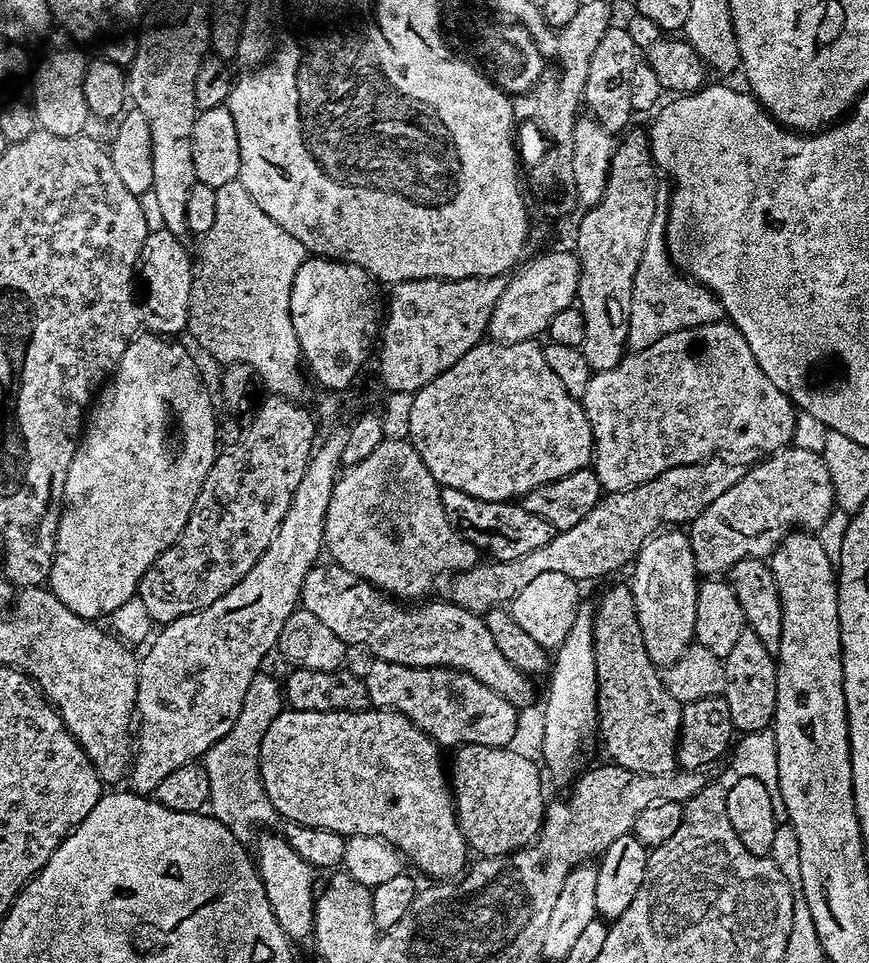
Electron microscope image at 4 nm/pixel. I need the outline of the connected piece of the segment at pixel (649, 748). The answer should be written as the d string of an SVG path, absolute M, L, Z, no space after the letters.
M627 583L616 584L600 596L592 621L592 643L596 645L597 686L599 688L598 728L604 739L607 759L626 770L642 774L666 774L677 771L676 743L680 741L682 704L670 694L656 665L647 656L639 622L636 620L634 598Z

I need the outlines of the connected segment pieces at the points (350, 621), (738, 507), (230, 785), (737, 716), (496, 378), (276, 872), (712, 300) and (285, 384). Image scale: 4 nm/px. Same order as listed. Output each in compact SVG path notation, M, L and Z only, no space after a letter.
M317 562L304 575L300 587L300 604L318 618L318 622L325 624L329 630L334 630L338 638L349 646L357 644L360 648L369 648L375 659L386 662L398 662L402 666L415 668L457 668L470 673L474 678L492 690L506 697L517 709L524 710L536 700L536 688L532 685L533 677L514 666L514 662L494 642L494 634L486 626L483 615L476 615L462 606L436 600L433 604L420 602L417 608L407 608L407 603L397 602L391 595L385 594L376 585L360 577L350 574L335 562Z
M789 446L761 460L764 461L749 472L745 471L740 481L691 522L690 537L697 573L716 578L747 556L771 557L789 532L819 530L834 511L834 486L821 453Z
M257 674L252 679L234 726L230 726L228 733L202 757L204 769L210 778L208 804L211 815L221 820L238 838L244 838L248 828L263 829L268 826L263 824L277 819L260 780L260 747L270 722L274 722L282 710L282 688L264 675Z
M745 627L742 634L738 634L738 642L734 642L734 650L723 657L725 668L724 691L722 693L726 706L730 706L732 727L737 733L757 732L769 727L776 718L776 699L778 686L776 685L776 656L762 646L758 634Z
M536 340L510 342L509 344L495 342L475 344L469 352L462 354L462 358L458 358L458 362L454 362L454 366L450 366L442 374L438 374L438 378L434 378L414 394L408 435L411 444L418 450L422 462L426 462L426 466L433 478L436 479L437 484L454 490L462 490L479 500L515 501L517 498L523 498L527 492L538 486L560 480L566 474L574 474L579 468L589 467L594 460L592 431L590 422L583 412L581 401L566 394L566 386L562 386L562 382L558 382L558 377L554 375L554 370L550 370L550 366L546 366L544 349Z
M265 831L254 848L254 863L260 873L260 880L266 890L266 898L270 898L270 906L278 918L284 933L293 941L299 942L303 936L311 937L314 929L312 918L314 905L318 895L316 888L317 869L300 857L292 849L283 835Z
M656 215L648 231L648 241L638 266L638 274L632 279L632 313L628 315L628 348L632 352L654 346L658 338L686 330L694 326L712 324L724 316L724 307L714 293L681 274L670 259L666 243L666 220Z
M239 179L226 182L226 186L216 189L218 198L218 218L214 218L214 226L203 233L204 245L198 256L198 272L204 275L204 292L200 286L193 287L192 309L188 311L187 331L213 356L221 360L224 366L239 364L253 368L260 375L267 391L289 398L299 397L304 388L304 380L300 377L302 357L300 343L294 330L294 322L290 318L290 290L294 282L294 274L298 274L298 266L306 259L302 242L287 234L266 215L258 202L240 184Z

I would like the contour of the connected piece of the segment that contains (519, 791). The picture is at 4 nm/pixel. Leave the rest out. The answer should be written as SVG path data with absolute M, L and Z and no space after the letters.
M461 744L455 749L456 757L450 760L450 787L454 793L456 819L469 847L484 856L499 858L509 856L520 848L525 848L537 839L540 827L544 825L546 799L540 772L528 756L515 752L515 747L491 748L477 744Z

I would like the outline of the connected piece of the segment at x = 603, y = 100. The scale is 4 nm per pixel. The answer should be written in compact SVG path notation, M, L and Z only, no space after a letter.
M613 26L606 30L606 34L602 34L602 42L598 42L598 47L594 50L594 58L590 58L583 103L592 119L597 120L607 132L623 133L629 127L627 124L634 119L630 106L630 74L638 63L636 56L638 50L634 46L634 38L630 38L627 27Z

